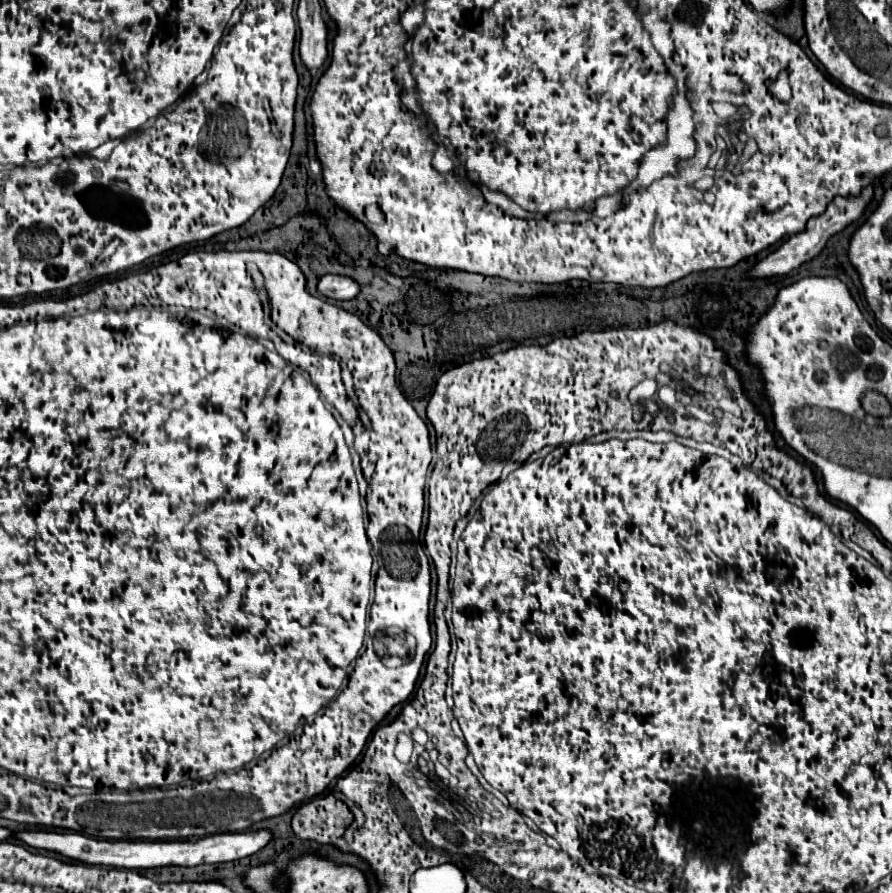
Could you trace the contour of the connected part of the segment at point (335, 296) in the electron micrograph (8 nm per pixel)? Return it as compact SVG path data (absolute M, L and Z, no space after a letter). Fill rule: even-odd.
M326 274L318 280L318 292L332 300L352 300L358 296L360 286L348 276Z

